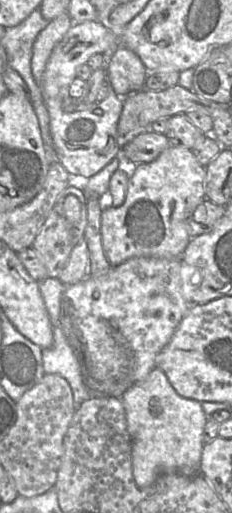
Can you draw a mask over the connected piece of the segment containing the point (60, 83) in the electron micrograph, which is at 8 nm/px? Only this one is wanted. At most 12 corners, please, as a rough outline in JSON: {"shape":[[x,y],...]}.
{"shape":[[74,23],[53,49],[43,96],[67,97],[77,69],[119,47],[103,23]]}

